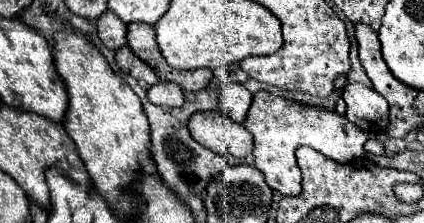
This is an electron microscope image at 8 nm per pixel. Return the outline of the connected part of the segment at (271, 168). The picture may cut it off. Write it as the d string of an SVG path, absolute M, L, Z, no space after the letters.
M257 91L253 95L253 103L243 125L255 137L255 167L265 175L267 185L281 195L297 195L301 191L301 171L295 161L297 147L309 145L339 163L349 163L365 155L363 145L369 139L367 131L355 127L347 117L335 111L301 105L269 91Z

